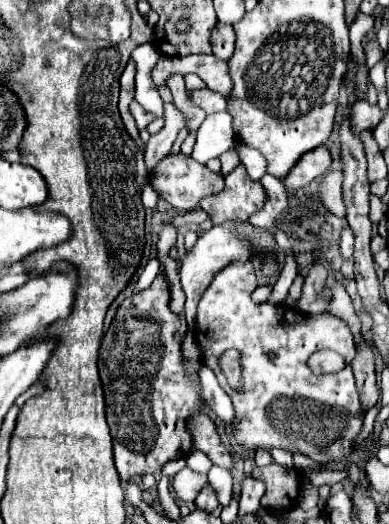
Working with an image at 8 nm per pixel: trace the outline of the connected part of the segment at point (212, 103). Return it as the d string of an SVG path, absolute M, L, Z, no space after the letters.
M201 89L201 91L191 91L191 99L201 107L205 109L205 113L217 113L217 111L225 111L227 109L227 101L211 91L211 89Z

